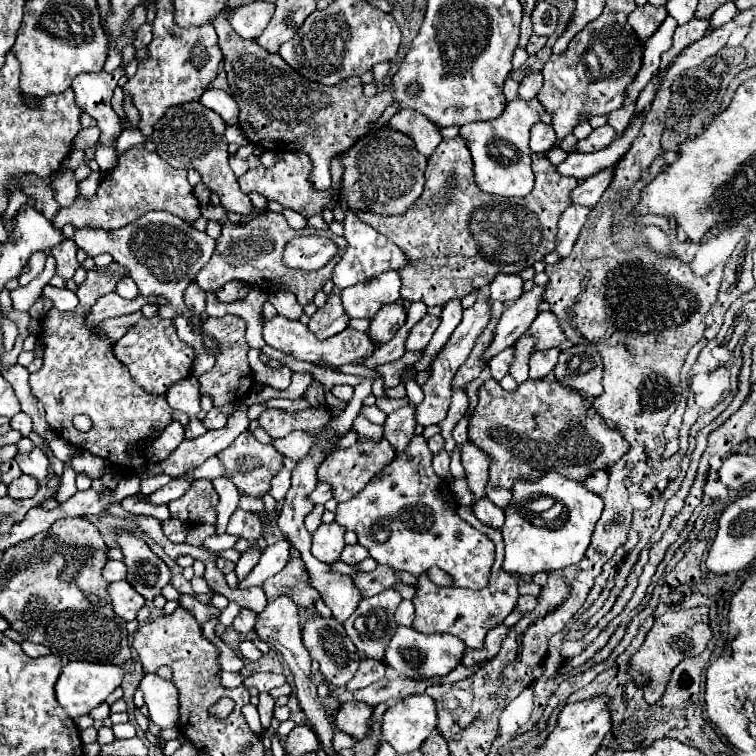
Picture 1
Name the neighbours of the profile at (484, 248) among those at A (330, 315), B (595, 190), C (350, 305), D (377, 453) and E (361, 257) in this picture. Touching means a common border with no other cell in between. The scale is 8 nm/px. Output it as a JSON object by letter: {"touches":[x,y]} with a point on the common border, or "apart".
{"A":"apart","B":{"touches":[571,192]},"C":{"touches":[400,285]},"D":"apart","E":{"touches":[385,237]}}

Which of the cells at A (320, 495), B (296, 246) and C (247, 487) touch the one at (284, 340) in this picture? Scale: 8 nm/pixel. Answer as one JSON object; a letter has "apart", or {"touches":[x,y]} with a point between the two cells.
{"A":"apart","B":"apart","C":"apart"}

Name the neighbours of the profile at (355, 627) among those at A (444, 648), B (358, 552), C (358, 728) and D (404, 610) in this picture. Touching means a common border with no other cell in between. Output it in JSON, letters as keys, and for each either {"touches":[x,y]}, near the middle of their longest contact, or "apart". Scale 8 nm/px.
{"A":{"touches":[388,641]},"B":"apart","C":"apart","D":{"touches":[395,612]}}

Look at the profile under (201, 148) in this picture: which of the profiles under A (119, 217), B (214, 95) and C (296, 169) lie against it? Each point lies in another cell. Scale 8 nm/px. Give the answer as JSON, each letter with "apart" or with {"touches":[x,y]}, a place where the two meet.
{"A":{"touches":[169,163]},"B":{"touches":[213,111]},"C":{"touches":[239,187]}}

